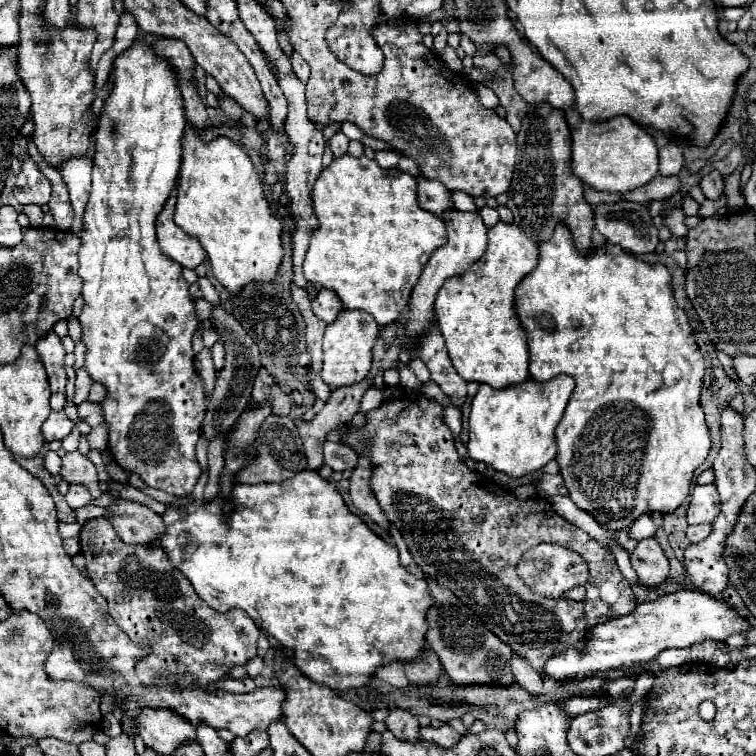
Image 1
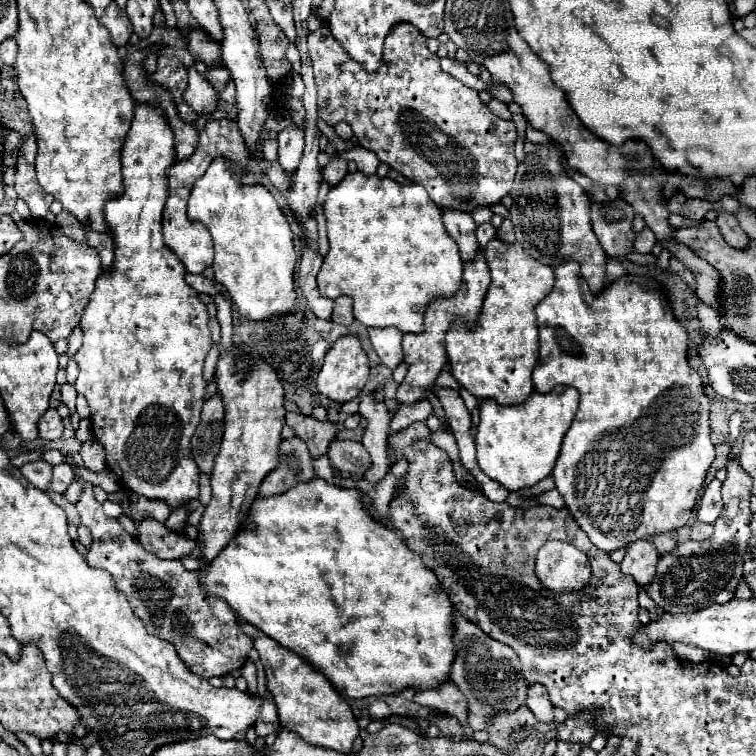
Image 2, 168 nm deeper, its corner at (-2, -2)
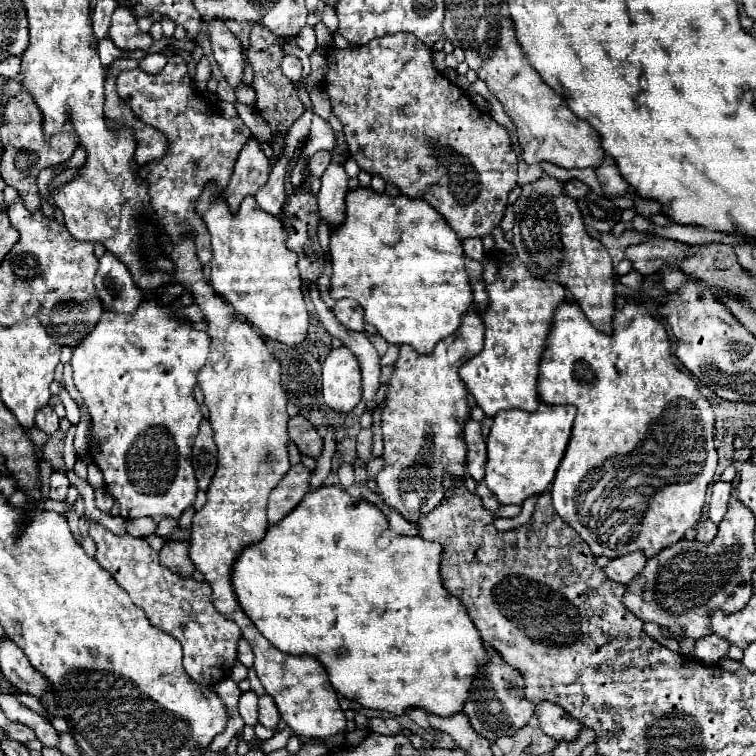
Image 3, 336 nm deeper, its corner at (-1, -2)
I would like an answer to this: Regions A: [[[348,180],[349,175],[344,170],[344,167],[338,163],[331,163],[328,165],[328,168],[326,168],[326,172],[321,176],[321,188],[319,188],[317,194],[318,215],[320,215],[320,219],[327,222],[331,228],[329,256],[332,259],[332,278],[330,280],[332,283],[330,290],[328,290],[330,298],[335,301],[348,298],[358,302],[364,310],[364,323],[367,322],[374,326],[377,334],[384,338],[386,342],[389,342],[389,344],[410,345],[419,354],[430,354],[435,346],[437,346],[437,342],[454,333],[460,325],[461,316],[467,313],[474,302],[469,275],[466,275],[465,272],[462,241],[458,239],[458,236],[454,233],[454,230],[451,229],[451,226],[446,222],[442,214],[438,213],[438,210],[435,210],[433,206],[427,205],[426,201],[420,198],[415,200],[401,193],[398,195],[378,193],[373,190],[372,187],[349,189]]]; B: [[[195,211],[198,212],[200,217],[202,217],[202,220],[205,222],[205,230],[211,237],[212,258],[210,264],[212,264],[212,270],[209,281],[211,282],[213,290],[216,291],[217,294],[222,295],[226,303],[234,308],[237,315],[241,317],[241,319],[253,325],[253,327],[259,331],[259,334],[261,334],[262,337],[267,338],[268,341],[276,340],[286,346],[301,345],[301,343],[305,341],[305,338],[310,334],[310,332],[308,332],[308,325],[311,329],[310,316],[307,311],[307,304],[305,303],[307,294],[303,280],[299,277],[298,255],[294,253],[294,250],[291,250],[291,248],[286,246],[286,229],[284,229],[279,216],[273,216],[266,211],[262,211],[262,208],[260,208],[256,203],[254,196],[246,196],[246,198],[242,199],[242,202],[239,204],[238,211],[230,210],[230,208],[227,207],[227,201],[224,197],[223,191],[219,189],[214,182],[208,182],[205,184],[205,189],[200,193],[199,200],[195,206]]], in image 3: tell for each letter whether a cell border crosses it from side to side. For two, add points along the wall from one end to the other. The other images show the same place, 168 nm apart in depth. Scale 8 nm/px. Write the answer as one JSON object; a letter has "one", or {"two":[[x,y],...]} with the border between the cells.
{"A":{"two":[[348,188],[345,193],[342,221],[330,227]]},"B":"one"}

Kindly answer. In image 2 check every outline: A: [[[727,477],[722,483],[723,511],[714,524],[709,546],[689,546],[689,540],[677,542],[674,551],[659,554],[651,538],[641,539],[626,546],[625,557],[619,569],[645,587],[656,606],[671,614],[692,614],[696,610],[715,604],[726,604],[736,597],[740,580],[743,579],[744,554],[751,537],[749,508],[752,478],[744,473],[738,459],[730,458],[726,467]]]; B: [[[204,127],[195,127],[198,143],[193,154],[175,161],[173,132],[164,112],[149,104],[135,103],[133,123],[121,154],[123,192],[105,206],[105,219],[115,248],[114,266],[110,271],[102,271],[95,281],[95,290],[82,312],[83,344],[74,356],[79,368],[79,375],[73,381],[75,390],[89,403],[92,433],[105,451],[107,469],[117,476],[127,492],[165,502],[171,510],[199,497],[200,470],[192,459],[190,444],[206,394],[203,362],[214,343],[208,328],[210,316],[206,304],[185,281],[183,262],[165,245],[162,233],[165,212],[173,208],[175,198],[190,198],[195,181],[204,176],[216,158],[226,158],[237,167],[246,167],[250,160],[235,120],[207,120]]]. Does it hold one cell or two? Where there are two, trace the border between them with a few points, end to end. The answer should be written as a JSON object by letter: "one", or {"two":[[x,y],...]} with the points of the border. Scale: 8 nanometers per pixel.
{"A":{"two":[[660,556],[656,563],[654,574],[644,586]]},"B":{"two":[[175,161],[165,171],[168,193],[166,202],[161,210],[162,225]]}}

